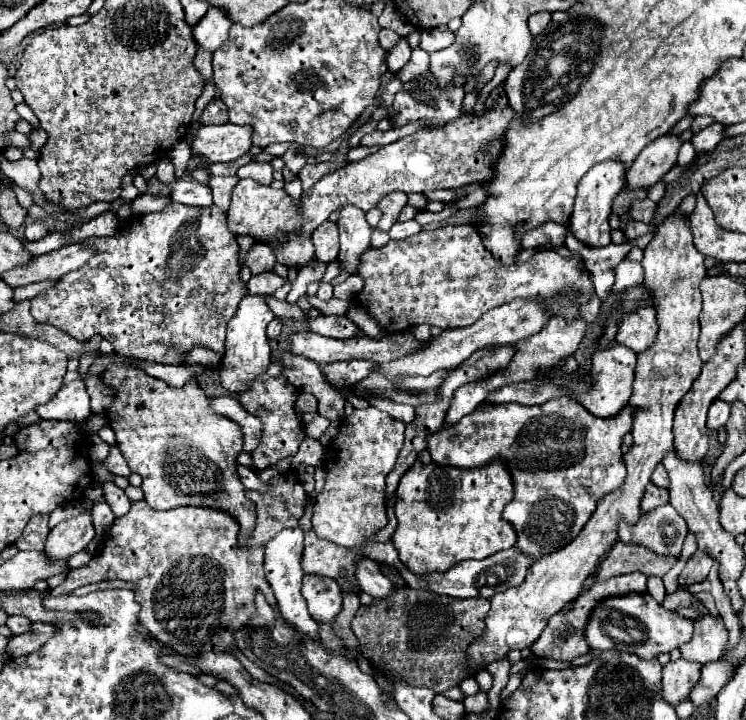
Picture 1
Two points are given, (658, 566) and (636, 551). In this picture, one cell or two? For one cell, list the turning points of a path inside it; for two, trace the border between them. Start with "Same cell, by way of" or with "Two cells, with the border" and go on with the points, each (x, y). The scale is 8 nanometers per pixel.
Same cell, by way of (649, 556)

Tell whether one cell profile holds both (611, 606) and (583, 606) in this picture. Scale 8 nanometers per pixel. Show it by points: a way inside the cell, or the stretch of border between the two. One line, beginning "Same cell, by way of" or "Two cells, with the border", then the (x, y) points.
Two cells, with the border (592, 651), (583, 636), (583, 630), (592, 609), (606, 597), (627, 596), (631, 592), (646, 592)

